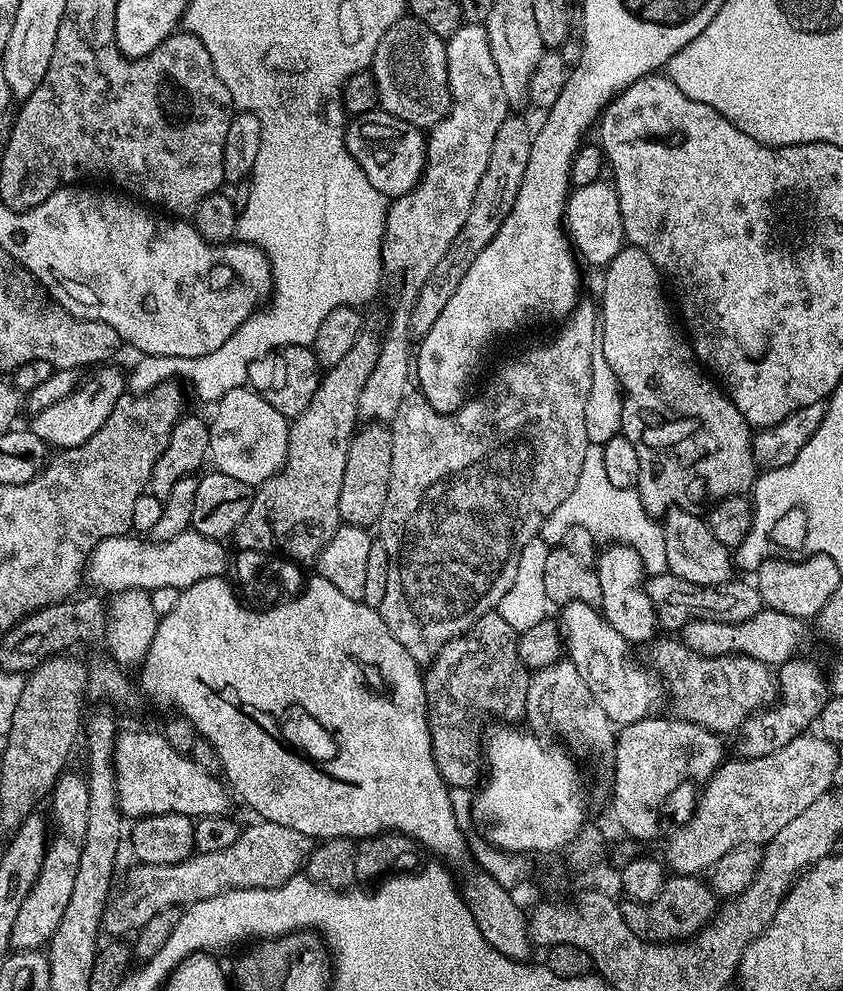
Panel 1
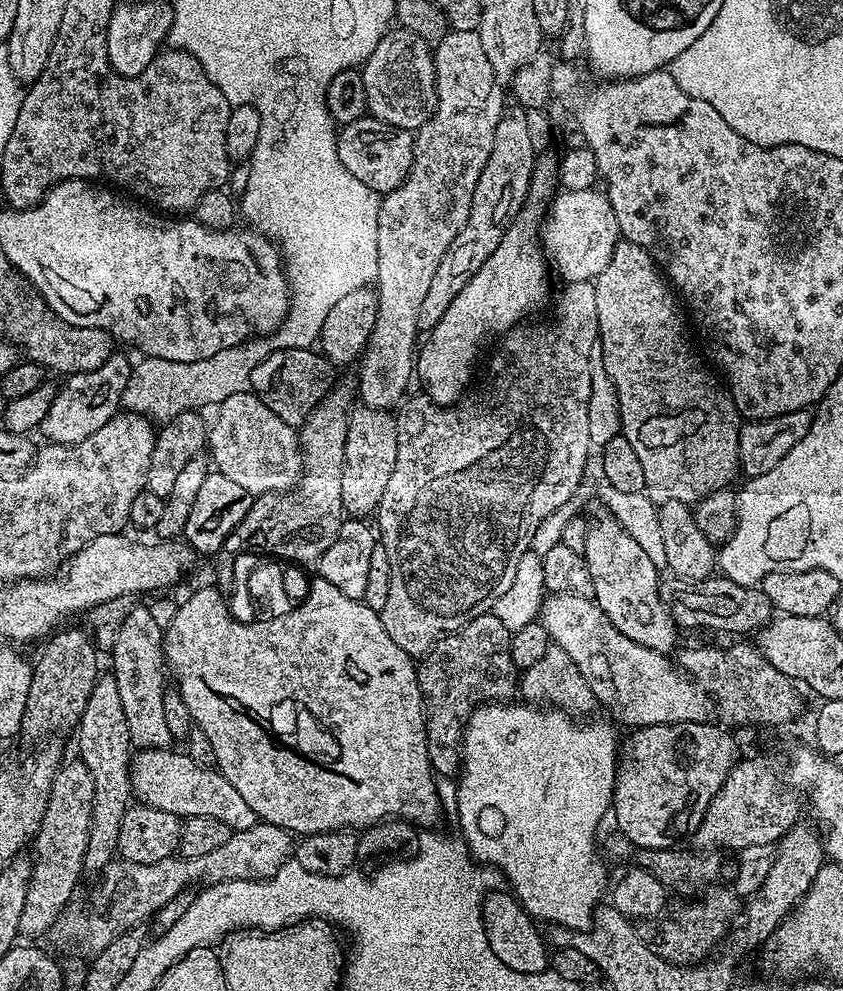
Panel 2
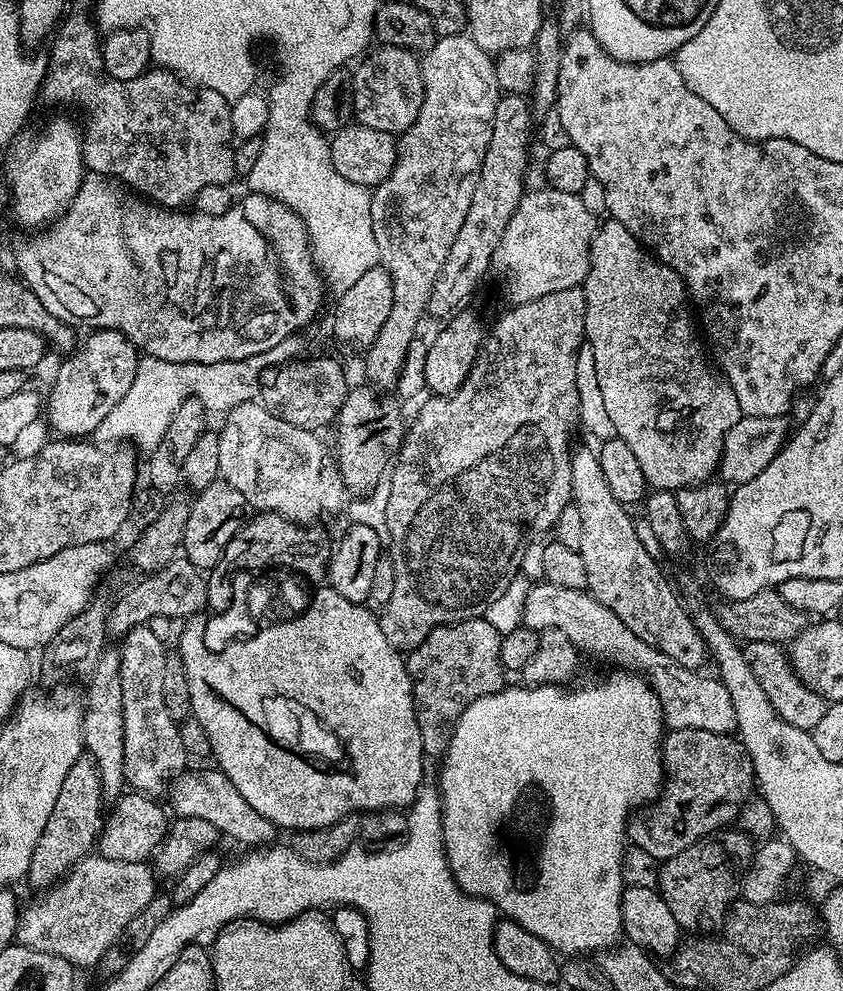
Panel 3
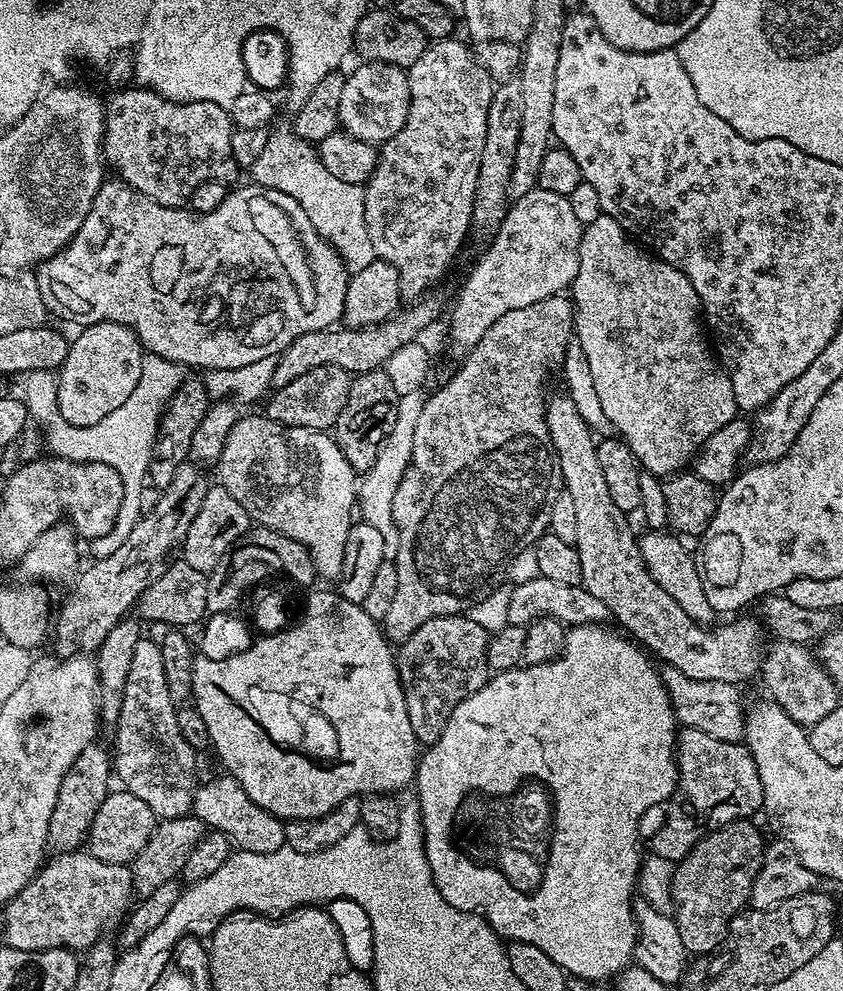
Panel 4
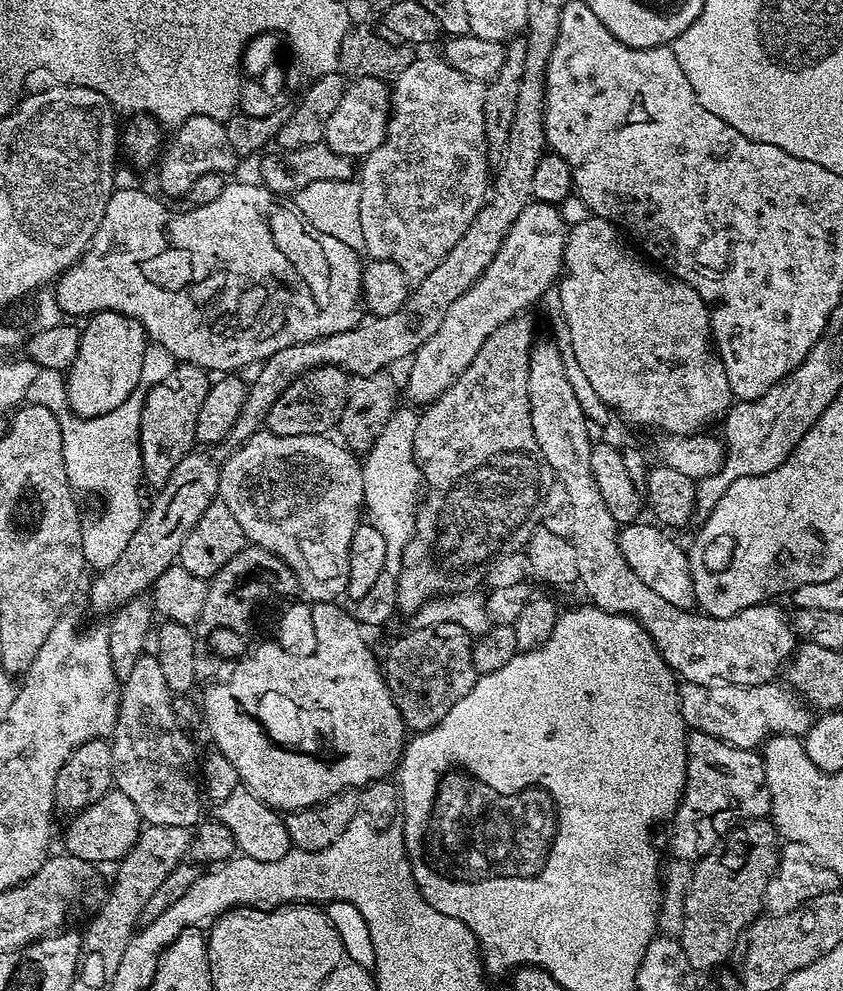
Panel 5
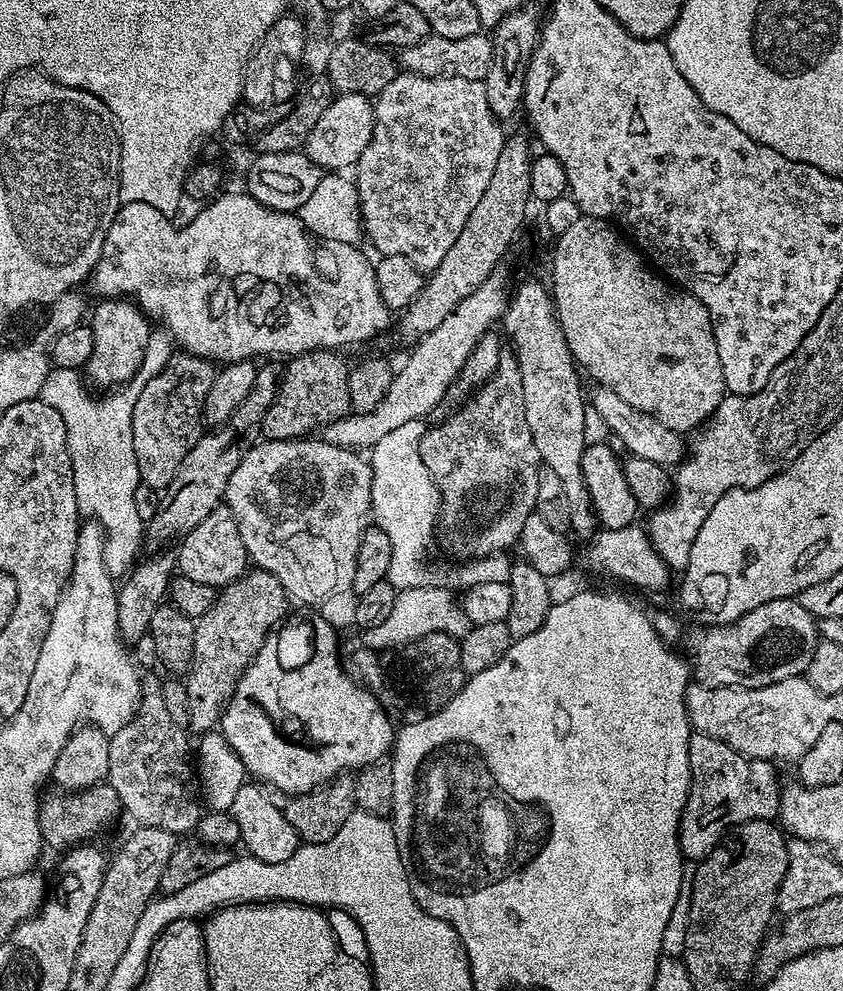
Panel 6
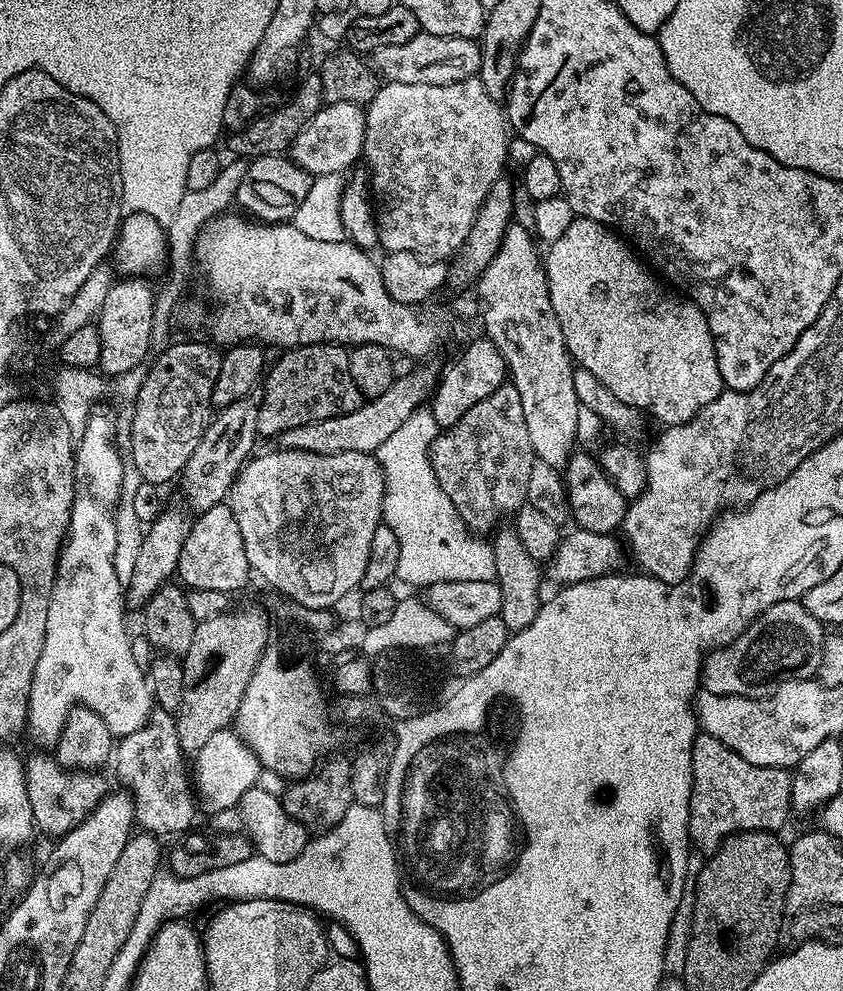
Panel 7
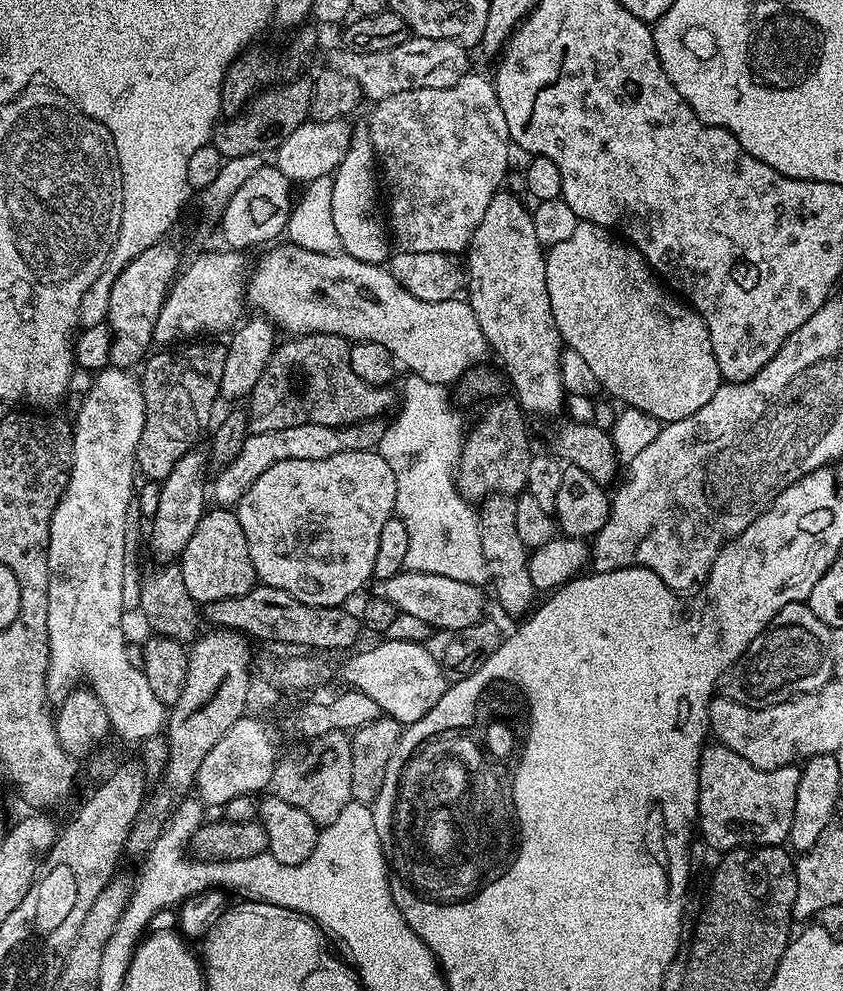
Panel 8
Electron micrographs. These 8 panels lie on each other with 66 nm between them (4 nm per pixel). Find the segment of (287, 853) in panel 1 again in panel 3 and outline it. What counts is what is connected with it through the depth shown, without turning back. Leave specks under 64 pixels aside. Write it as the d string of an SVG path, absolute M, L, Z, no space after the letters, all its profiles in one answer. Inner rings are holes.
M89 854L77 860L60 883L41 891L40 897L21 911L15 943L66 958L77 969L95 969L122 930L157 896L156 879L157 873L147 863L118 862Z

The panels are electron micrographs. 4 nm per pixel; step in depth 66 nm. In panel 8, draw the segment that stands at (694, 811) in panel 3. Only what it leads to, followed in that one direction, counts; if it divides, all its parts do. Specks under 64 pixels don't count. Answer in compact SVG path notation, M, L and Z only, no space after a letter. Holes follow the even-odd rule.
M712 742L700 755L700 773L698 774L698 836L709 849L723 854L734 848L745 846L780 846L790 834L790 826L794 822L794 798L798 798L798 780L801 769L796 764L788 764L784 768L762 770L750 766L746 758L734 754L719 742Z

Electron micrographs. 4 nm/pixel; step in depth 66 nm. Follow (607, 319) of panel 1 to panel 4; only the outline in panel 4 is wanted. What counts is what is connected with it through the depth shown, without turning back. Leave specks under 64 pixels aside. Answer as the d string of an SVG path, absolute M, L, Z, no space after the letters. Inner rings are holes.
M603 214L595 218L594 222L584 225L578 258L580 259L578 274L570 289L570 299L572 305L576 307L574 340L577 345L580 343L578 352L582 357L583 367L585 369L588 367L586 376L594 382L595 393L598 394L599 405L602 406L603 413L609 418L613 429L619 433L624 443L630 446L641 469L659 478L675 476L677 472L687 469L695 461L697 452L710 438L710 434L718 434L718 430L722 430L722 426L726 426L738 416L734 386L730 386L730 378L718 363L717 357L706 339L705 329L702 327L702 309L698 294L694 290L694 286L690 286L690 278L686 278L686 274L682 274L682 270L670 266L659 256L645 250L633 237L629 236L627 230L617 220Z

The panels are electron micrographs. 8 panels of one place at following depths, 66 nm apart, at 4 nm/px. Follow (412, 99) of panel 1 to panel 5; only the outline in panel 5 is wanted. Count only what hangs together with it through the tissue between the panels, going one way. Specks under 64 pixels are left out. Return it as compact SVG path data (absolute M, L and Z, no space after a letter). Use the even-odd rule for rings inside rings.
M361 76L353 79L345 87L342 102L338 102L338 110L330 114L328 129L324 132L323 143L340 155L351 158L369 156L382 142L388 133L388 118L392 111L392 98L387 83L378 78Z

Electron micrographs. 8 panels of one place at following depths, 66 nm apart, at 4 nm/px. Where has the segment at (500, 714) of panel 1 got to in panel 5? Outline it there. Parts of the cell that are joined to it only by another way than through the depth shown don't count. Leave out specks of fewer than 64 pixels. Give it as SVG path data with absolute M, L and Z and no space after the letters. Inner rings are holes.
M445 618L438 622L438 626L413 627L411 631L398 637L389 646L388 653L382 656L382 671L384 681L387 682L390 694L404 719L405 729L418 733L438 726L438 722L442 722L442 718L450 714L450 706L454 706L454 702L462 702L462 698L470 694L478 679L478 673L472 653L473 633L465 630L455 619Z

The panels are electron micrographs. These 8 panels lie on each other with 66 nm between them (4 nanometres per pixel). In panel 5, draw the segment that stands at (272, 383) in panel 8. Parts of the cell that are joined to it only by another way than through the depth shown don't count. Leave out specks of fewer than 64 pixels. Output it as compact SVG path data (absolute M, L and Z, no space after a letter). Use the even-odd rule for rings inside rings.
M323 364L321 368L311 368L309 372L303 372L297 380L270 406L267 431L283 436L297 436L298 434L310 434L311 436L323 436L331 433L339 425L340 416L344 413L344 407L348 401L349 373L329 364Z

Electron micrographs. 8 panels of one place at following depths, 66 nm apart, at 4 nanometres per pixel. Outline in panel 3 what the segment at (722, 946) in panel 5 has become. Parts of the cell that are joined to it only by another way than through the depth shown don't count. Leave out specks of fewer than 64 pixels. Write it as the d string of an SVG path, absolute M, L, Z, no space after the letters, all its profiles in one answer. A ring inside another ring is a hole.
M733 826L725 832L713 830L704 836L694 846L686 846L682 854L674 854L674 858L663 861L659 865L658 891L660 897L670 906L670 914L680 923L681 929L692 931L692 934L716 934L723 929L724 918L728 909L736 903L742 892L744 876L752 865L754 855L754 840L747 832Z

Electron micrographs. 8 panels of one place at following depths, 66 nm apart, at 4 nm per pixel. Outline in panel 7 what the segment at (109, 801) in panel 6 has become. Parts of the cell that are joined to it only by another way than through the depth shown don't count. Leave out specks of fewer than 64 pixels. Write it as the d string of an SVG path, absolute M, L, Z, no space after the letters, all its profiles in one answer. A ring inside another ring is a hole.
M51 755L27 757L24 777L28 783L28 801L32 811L32 822L51 838L65 836L74 826L95 810L98 802L110 791L108 780L96 770L73 770L62 768Z

